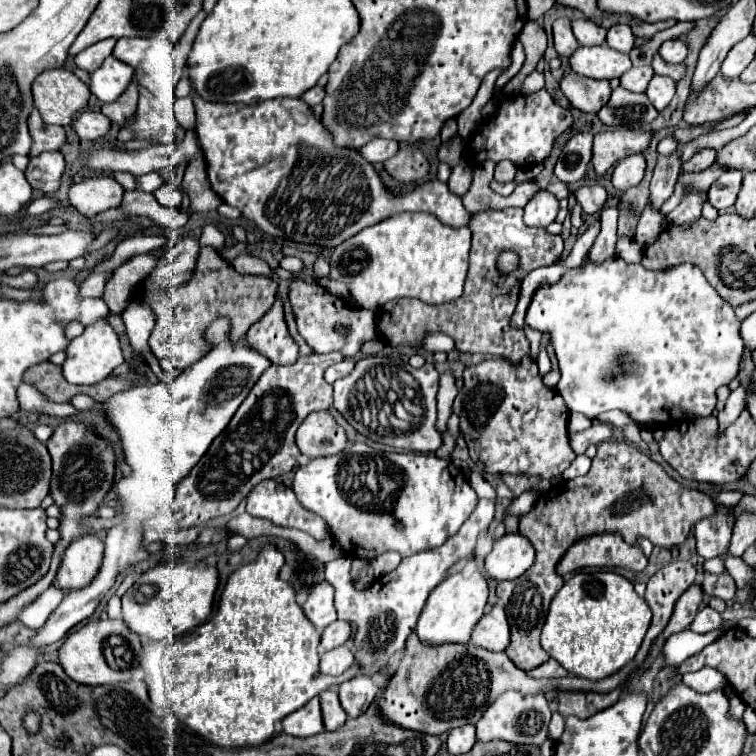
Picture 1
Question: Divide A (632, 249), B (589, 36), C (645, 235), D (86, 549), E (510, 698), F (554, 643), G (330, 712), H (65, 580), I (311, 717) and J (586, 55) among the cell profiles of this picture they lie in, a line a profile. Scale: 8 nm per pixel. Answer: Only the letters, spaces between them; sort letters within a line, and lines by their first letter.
A
B
C
D H
E
F
G
I
J

